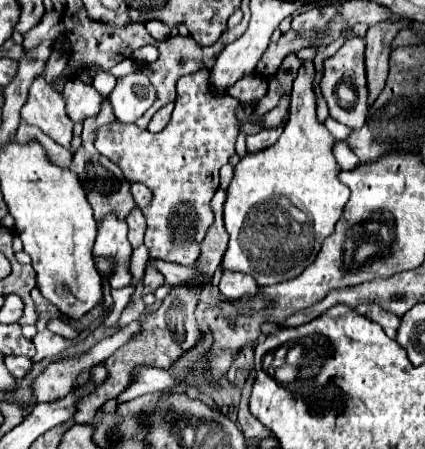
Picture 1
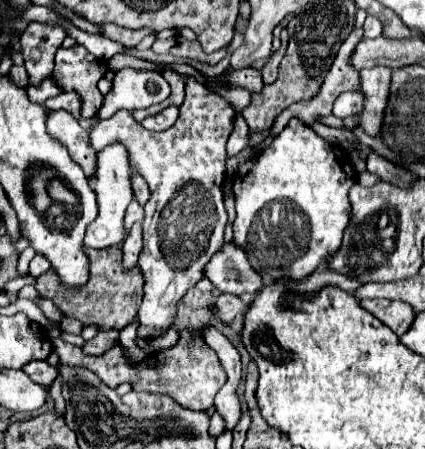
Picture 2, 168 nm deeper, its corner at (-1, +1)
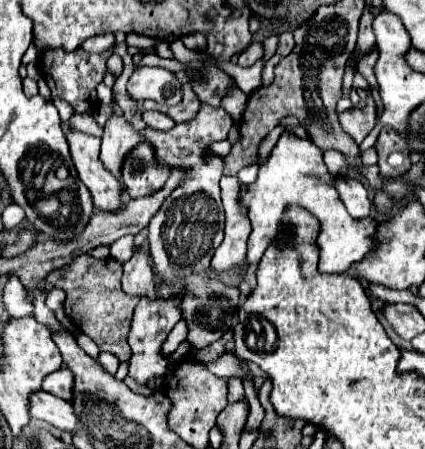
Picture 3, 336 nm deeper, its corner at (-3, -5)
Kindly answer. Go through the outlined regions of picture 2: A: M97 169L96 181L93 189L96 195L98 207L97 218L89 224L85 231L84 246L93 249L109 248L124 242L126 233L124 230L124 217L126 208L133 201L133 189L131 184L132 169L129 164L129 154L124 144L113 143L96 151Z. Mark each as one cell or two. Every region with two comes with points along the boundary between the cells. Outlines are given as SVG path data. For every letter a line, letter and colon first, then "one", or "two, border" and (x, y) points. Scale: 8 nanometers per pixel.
A: one

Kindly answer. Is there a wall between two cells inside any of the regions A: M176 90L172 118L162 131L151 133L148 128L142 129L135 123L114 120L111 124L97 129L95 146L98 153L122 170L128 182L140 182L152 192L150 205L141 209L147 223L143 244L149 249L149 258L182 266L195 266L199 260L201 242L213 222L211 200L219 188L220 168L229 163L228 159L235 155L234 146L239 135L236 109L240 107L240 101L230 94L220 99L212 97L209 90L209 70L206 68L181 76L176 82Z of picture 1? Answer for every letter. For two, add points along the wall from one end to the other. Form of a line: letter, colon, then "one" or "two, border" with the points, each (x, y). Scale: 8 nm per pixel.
A: one

